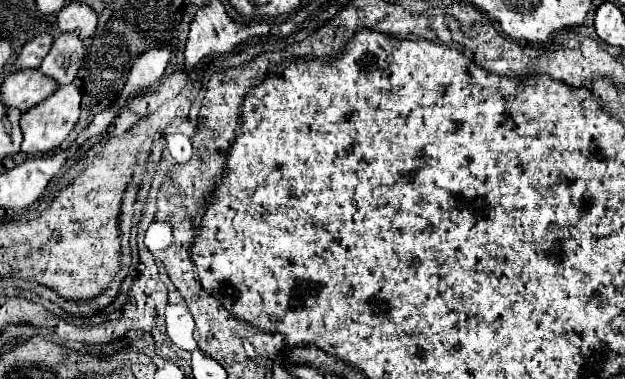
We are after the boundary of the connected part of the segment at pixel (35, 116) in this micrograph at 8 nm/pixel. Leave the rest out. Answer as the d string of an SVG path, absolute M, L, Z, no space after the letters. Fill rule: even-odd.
M69 84L69 86L57 88L47 100L23 112L19 120L21 132L23 132L21 152L27 156L41 156L41 154L57 150L79 120L79 104L81 104L81 94L73 84Z

